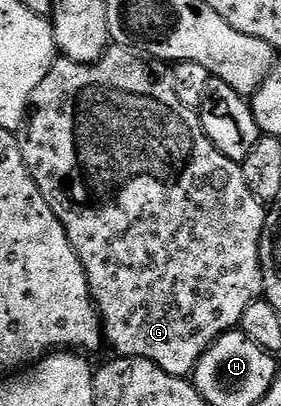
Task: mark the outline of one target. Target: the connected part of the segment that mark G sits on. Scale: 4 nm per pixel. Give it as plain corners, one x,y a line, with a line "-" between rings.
113,44
94,63
83,65
60,57
50,67
46,79
34,87
34,95
28,100
28,116
19,138
22,159
50,211
62,223
69,243
74,247
84,268
92,301
100,315
102,337
112,344
112,353
122,357
141,357
154,363
175,377
187,378
209,347
223,333
231,333
246,315
250,303
261,300
264,284
260,266
260,240
264,226
265,206
246,187
244,176
237,162
226,159
210,143
202,131
199,120
189,115
176,98
176,92
167,80
152,74
153,66
141,54

